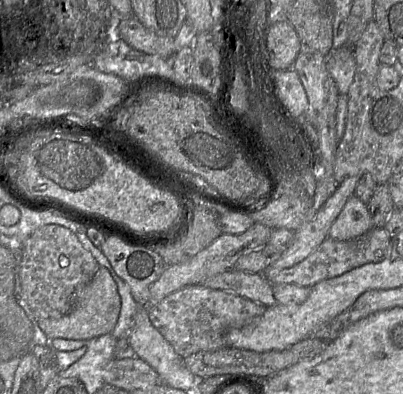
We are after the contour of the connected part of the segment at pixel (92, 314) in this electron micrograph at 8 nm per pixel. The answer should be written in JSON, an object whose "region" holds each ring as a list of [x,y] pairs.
{"region":[[[105,267],[97,270],[93,279],[78,291],[74,308],[60,318],[38,320],[38,325],[49,340],[64,338],[89,341],[92,338],[111,333],[118,321],[121,298],[118,288]]]}

